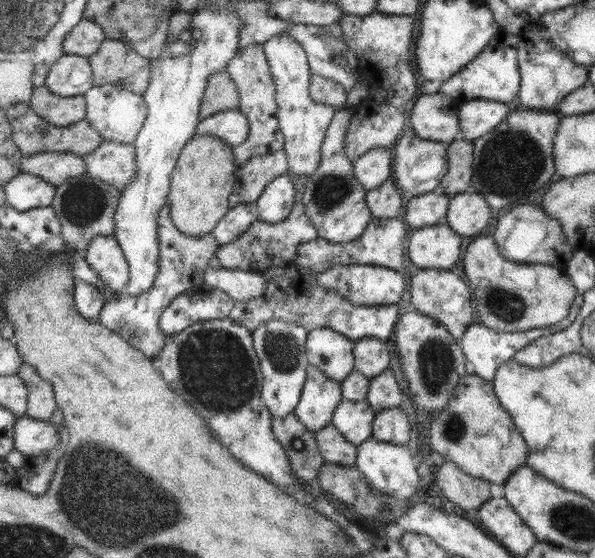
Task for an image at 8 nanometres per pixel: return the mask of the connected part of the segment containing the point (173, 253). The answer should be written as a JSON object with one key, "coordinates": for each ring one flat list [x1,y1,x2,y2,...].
{"coordinates":[[165,205,159,212,159,255,160,271,153,281,153,287,139,295,127,295,126,292,109,296,97,319,105,327,119,334,127,343,140,351,145,357,153,360,165,345,167,335,159,328,159,317,169,303,183,291,191,289,196,283,202,284,204,272,209,267,209,259,217,252,218,245,212,233,193,237,175,227,171,220,171,207]]}

